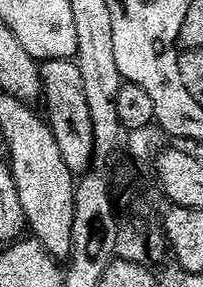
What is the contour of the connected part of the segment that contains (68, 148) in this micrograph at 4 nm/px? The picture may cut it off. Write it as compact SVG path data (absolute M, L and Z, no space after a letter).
M52 58L43 60L39 70L42 83L41 103L46 103L44 119L50 125L52 138L60 146L64 166L75 174L81 174L91 167L94 135L92 117L88 115L88 101L84 98L84 81L80 78L80 66L73 58Z

